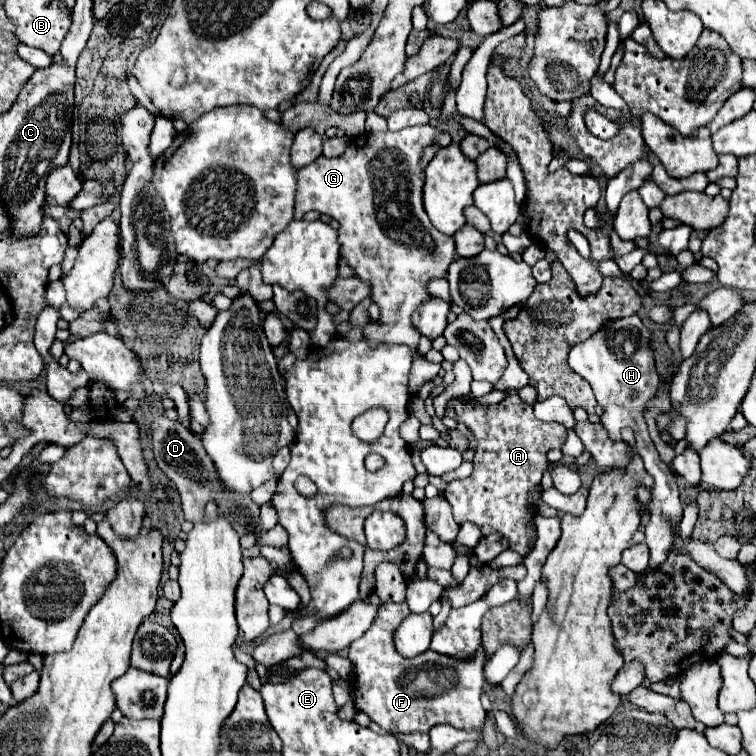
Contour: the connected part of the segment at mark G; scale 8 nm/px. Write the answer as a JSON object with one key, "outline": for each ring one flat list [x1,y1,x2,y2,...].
{"outline":[[425,124,425,126,411,126,403,128,399,132,373,132,363,134,349,142,347,150,339,158,325,158,319,156,311,164,303,166,297,174,297,196,295,196,295,218,299,220,305,212,317,210,321,214,327,214,339,222,339,244,341,244,341,256,347,258,351,268,355,268,355,274,371,284,371,298,381,308,381,322,385,326,367,326,365,336,371,340,371,344,377,342,397,342,397,344,409,344,411,348,417,346,421,334,411,322,411,314,417,310,417,306,429,296,425,290,425,284,431,278,439,278,447,274,447,268,451,260,455,258,455,242,451,236,441,234,433,224,429,222,425,210,423,210,423,178,419,172,419,160,421,152,429,144,449,146,451,136,447,132,439,132,437,128]]}

